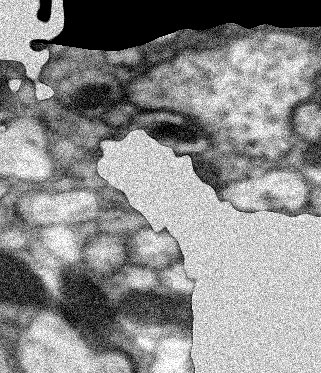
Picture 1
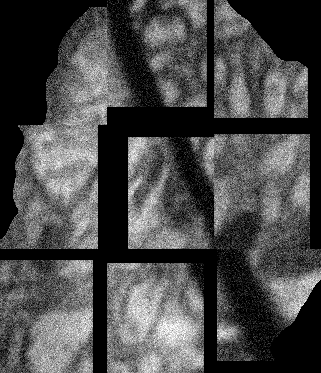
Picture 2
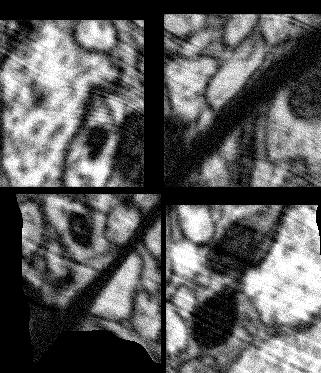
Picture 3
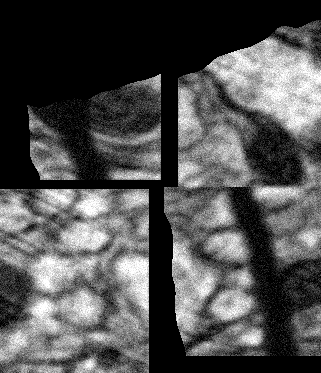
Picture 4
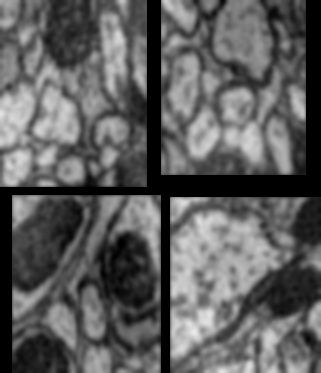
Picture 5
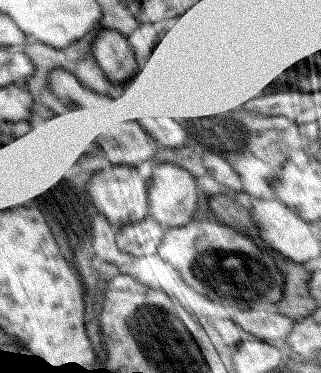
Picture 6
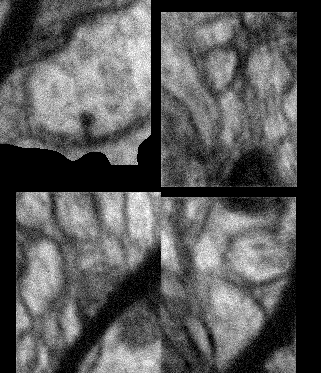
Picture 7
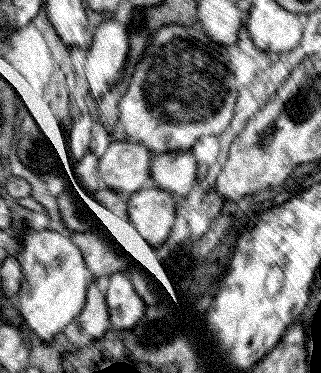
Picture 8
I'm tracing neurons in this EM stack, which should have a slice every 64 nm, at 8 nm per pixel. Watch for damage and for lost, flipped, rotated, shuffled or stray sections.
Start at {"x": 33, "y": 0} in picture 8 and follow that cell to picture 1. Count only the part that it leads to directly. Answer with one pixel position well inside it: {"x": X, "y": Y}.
{"x": 308, "y": 120}

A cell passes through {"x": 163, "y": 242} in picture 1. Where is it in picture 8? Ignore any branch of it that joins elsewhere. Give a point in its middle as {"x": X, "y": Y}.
{"x": 122, "y": 168}

